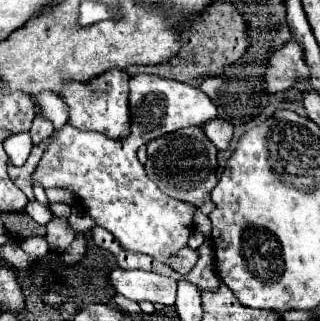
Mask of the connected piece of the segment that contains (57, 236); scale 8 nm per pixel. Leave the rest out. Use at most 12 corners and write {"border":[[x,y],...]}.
{"border":[[68,220],[48,222],[46,240],[54,252],[64,252],[74,234]]}

